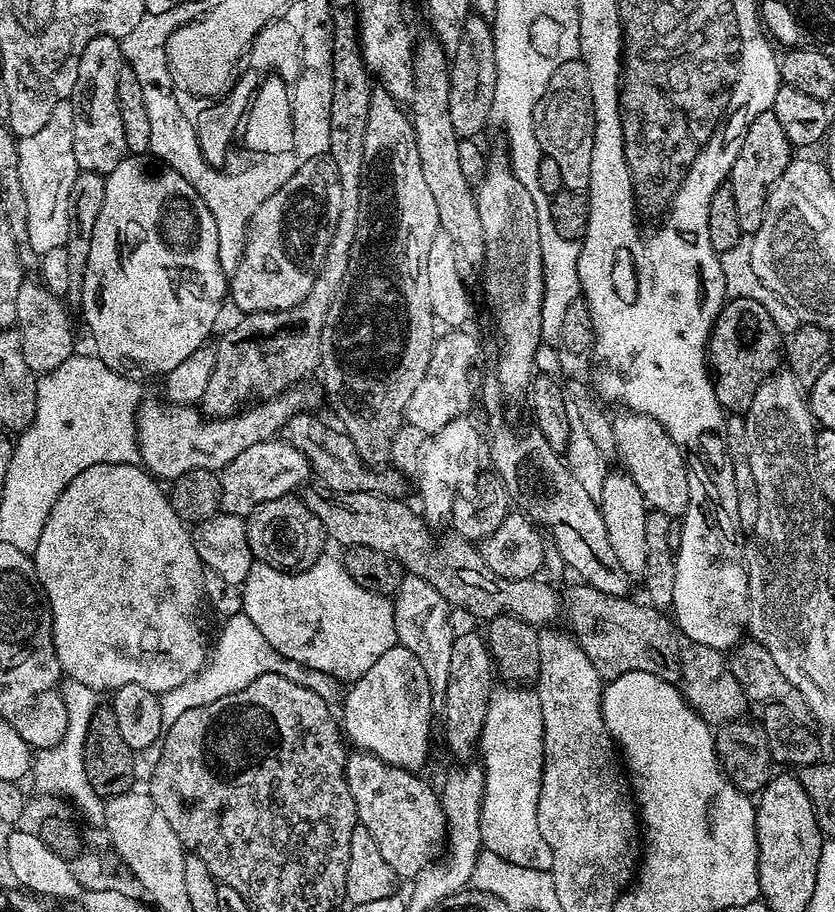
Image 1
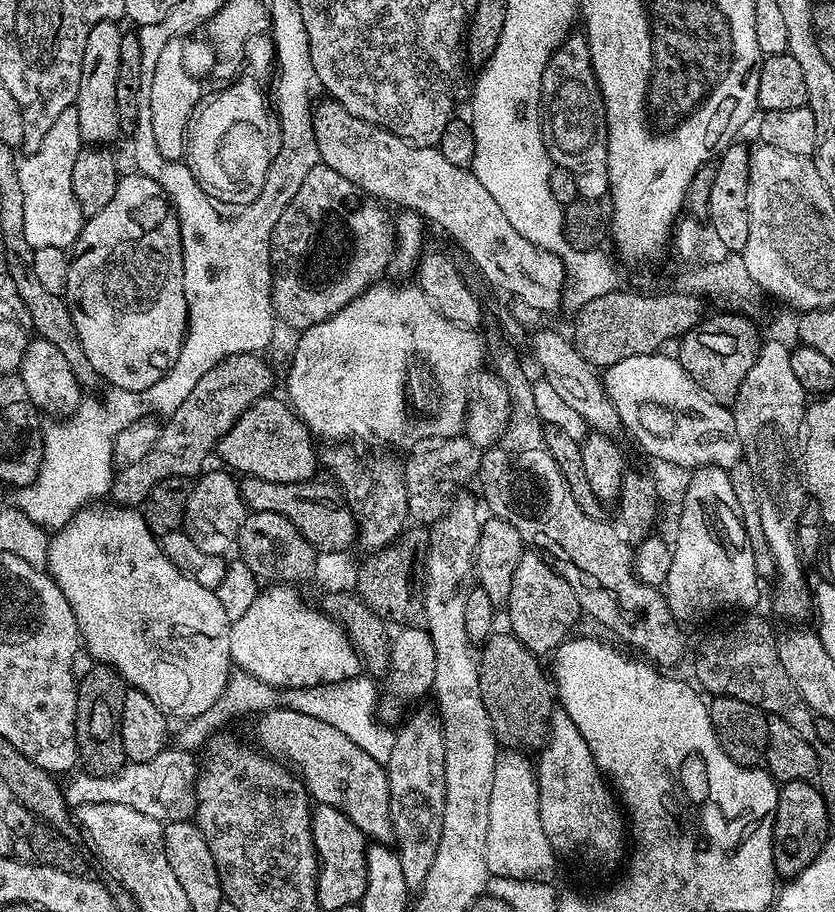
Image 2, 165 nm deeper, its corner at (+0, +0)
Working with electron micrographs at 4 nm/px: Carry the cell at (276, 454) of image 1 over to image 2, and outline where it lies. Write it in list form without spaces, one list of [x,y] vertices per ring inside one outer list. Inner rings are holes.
[[[217,468],[210,472],[205,471],[189,489],[186,504],[186,514],[184,515],[184,526],[188,531],[191,540],[203,553],[211,556],[227,555],[228,550],[235,547],[241,530],[241,524],[246,515],[246,505],[240,497],[239,483],[237,479],[225,469]]]

